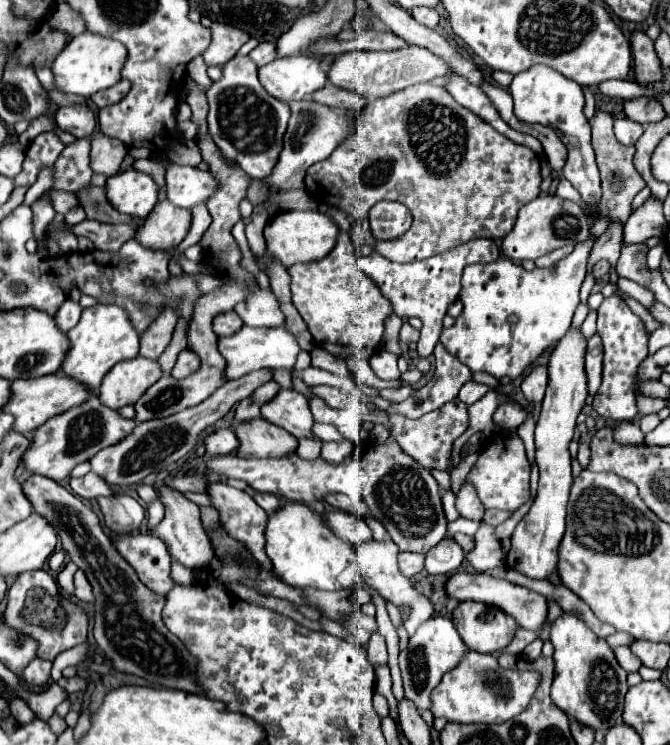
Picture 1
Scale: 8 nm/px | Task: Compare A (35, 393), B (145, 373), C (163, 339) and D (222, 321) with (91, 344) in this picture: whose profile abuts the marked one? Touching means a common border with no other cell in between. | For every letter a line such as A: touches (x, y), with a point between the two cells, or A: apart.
A: touches (78, 381)
B: touches (111, 369)
C: touches (139, 345)
D: apart

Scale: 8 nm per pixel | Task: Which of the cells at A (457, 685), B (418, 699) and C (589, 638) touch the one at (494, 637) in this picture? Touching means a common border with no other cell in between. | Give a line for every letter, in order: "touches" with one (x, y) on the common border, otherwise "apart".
A: touches (481, 652)
B: touches (459, 635)
C: apart

